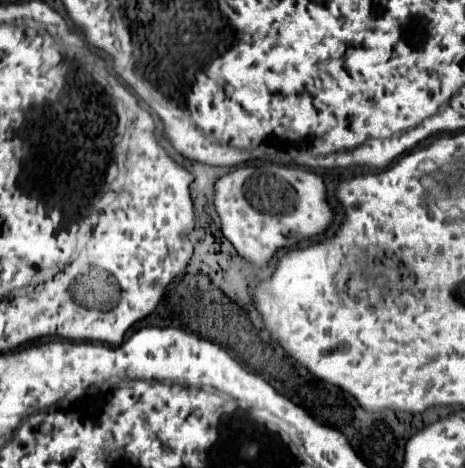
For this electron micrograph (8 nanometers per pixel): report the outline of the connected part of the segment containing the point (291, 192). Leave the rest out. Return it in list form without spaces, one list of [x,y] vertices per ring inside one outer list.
[[[246,165],[220,177],[214,187],[214,205],[222,219],[224,237],[242,259],[258,267],[266,267],[278,249],[326,233],[334,221],[324,179],[314,171],[288,165]]]

